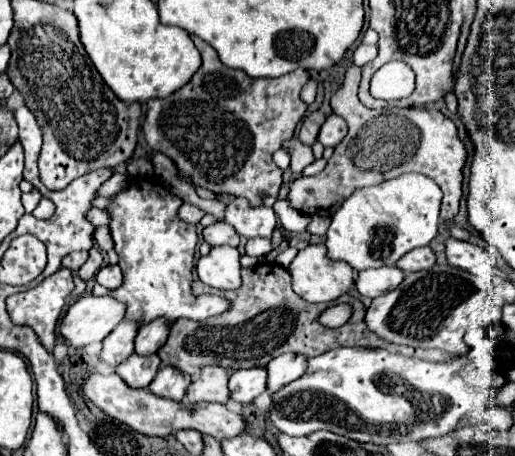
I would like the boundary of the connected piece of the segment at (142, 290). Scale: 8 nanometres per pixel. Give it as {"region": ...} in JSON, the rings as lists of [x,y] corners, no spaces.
{"region":[[[149,178],[135,184],[139,186],[125,188],[109,206],[113,216],[109,228],[123,272],[121,288],[111,290],[111,294],[125,304],[125,320],[137,320],[137,326],[141,328],[155,318],[175,322],[191,312],[195,302],[195,296],[191,294],[191,268],[197,232],[195,226],[177,216],[183,202],[159,180]]]}

